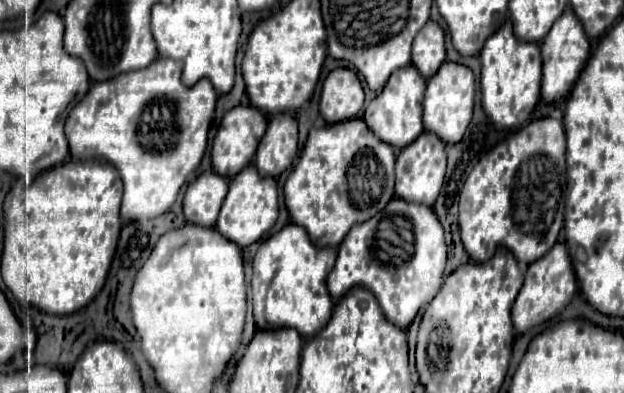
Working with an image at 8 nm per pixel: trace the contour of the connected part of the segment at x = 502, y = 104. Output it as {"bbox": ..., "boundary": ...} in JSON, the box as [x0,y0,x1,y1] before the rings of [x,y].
{"bbox":[481,21,541,129],"boundary":[[[505,21],[481,49],[481,91],[483,109],[497,129],[521,127],[541,97],[541,47],[521,45],[513,37],[511,21]]]}

